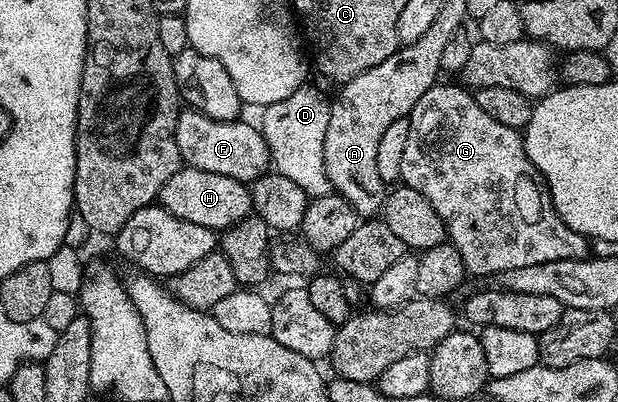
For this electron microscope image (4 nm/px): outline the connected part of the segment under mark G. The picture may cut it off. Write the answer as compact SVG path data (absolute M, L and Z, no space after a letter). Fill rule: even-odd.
M437 82L412 108L406 155L402 158L400 180L418 190L438 210L448 227L447 239L462 254L464 271L469 277L499 277L514 266L534 266L534 262L558 262L562 258L583 260L589 255L588 237L570 230L557 214L544 176L530 162L523 135L502 122L494 122L467 87Z

